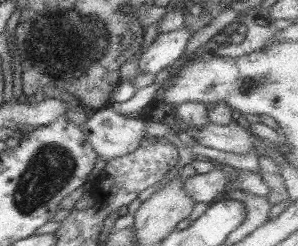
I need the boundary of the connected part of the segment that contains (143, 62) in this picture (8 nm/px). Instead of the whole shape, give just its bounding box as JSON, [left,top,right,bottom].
[138,25,193,74]

